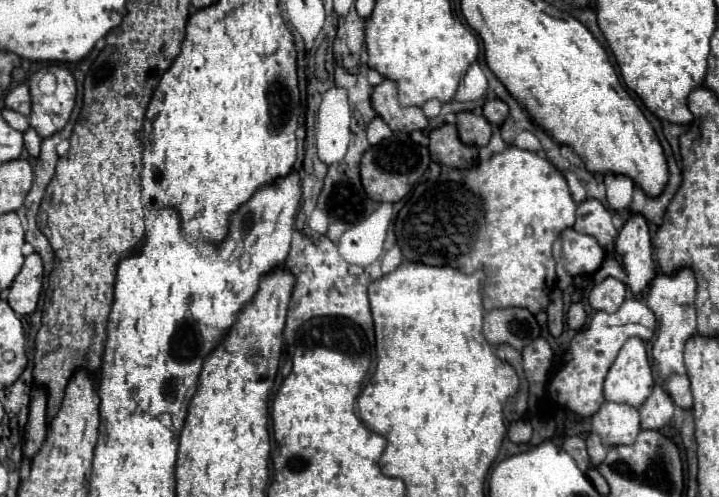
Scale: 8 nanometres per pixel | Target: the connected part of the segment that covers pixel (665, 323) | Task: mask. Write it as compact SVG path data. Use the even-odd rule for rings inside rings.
M682 268L676 274L662 274L658 270L658 276L654 278L646 304L656 316L656 334L652 340L646 342L646 354L648 364L652 370L652 376L658 386L662 386L668 396L672 398L674 406L690 410L692 408L692 394L690 394L690 380L686 376L684 366L684 344L688 338L696 334L696 308L694 308L694 296L696 296L696 278L690 268Z

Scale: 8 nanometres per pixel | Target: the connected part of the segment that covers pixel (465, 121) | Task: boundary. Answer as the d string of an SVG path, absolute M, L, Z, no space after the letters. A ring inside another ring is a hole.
M458 112L456 114L458 136L468 146L486 146L492 134L492 126L484 116L476 116L472 112Z

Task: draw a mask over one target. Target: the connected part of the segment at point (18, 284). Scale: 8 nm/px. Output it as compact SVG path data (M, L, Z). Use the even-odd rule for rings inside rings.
M32 252L30 256L26 256L22 270L14 278L6 300L18 316L26 316L36 310L40 290L42 290L42 260L36 252Z

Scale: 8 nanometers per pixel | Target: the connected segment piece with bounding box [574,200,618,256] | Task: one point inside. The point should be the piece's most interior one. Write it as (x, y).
(592, 218)

